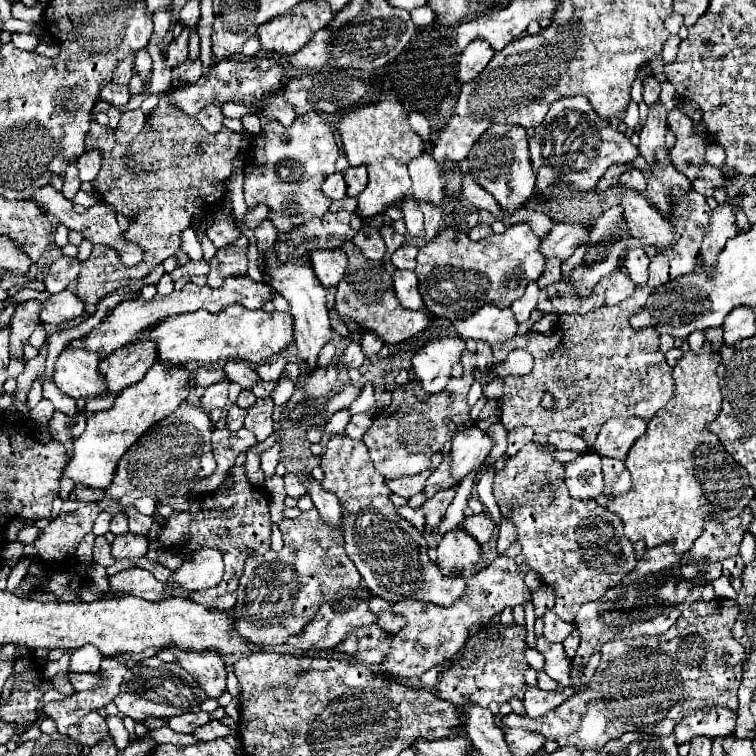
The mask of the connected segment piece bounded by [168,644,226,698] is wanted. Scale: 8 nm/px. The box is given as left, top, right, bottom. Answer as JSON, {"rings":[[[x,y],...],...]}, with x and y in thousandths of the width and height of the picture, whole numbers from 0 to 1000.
{"rings":[[[230,852],[222,854],[222,860],[233,868],[235,878],[249,886],[257,899],[275,915],[278,923],[291,921],[299,913],[299,878],[286,860],[243,862]]]}

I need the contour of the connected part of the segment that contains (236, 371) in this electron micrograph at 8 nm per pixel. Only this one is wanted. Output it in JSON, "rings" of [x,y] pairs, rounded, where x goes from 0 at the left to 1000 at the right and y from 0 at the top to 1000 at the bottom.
{"rings":[[[304,476],[304,479],[296,484],[296,492],[299,492],[299,497],[302,497],[307,505],[317,508],[323,516],[328,516],[328,513],[333,513],[336,508],[344,505],[344,497],[341,497],[333,487],[328,487],[325,481],[317,481],[317,476]]]}

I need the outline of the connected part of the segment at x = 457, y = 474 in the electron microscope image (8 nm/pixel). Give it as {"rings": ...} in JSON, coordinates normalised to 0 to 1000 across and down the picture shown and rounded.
{"rings":[[[632,563],[606,571],[598,579],[598,593],[595,593],[595,606],[598,606],[595,630],[608,638],[611,632],[616,632],[622,624],[632,622],[640,614],[648,595],[651,595],[651,582]]]}

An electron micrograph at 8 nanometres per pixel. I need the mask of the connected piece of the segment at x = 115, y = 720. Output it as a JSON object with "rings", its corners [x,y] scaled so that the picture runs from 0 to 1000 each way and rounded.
{"rings":[[[142,947],[140,950],[143,967],[151,978],[152,985],[157,991],[165,991],[169,987],[171,970],[167,966],[163,951],[155,947]]]}

